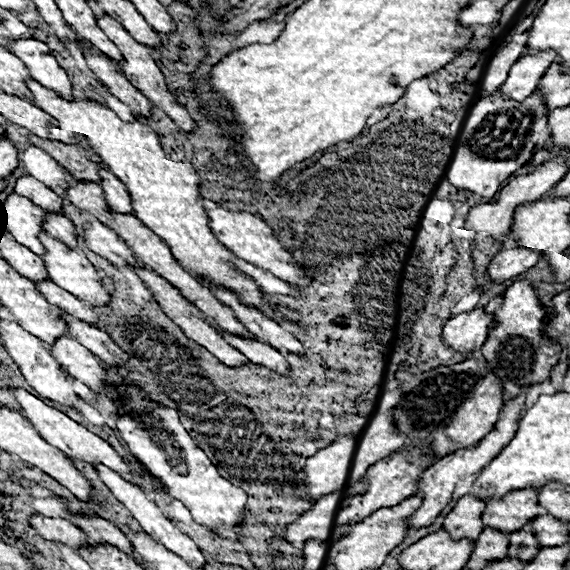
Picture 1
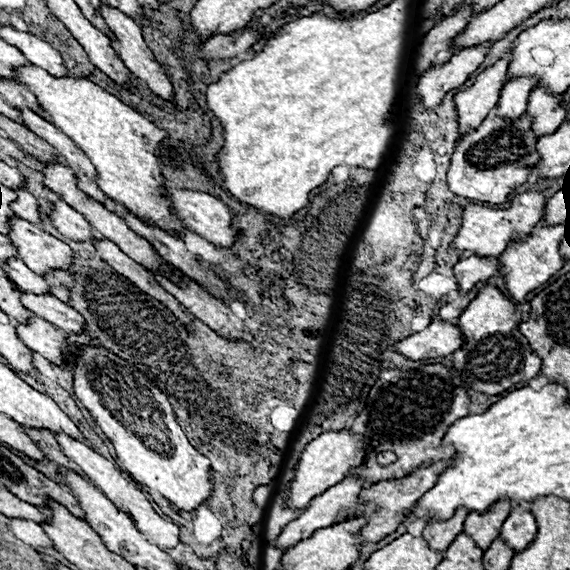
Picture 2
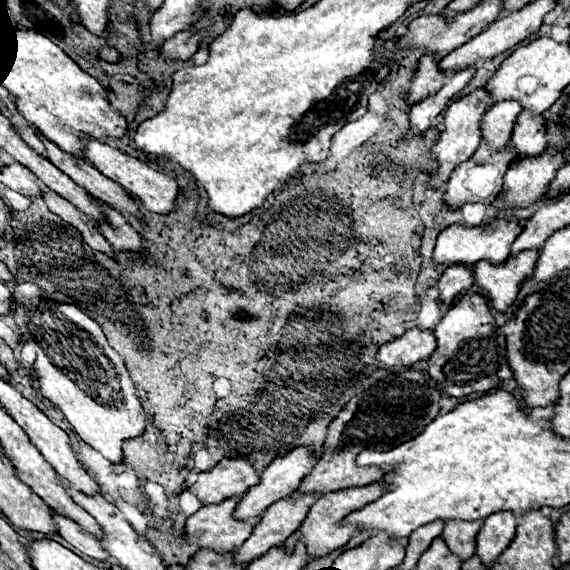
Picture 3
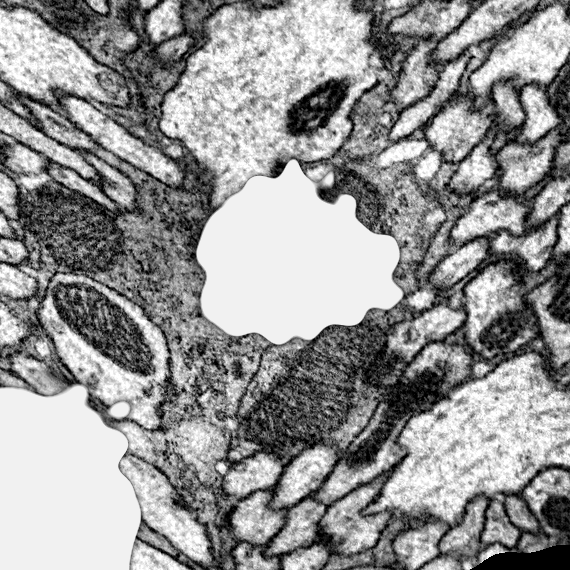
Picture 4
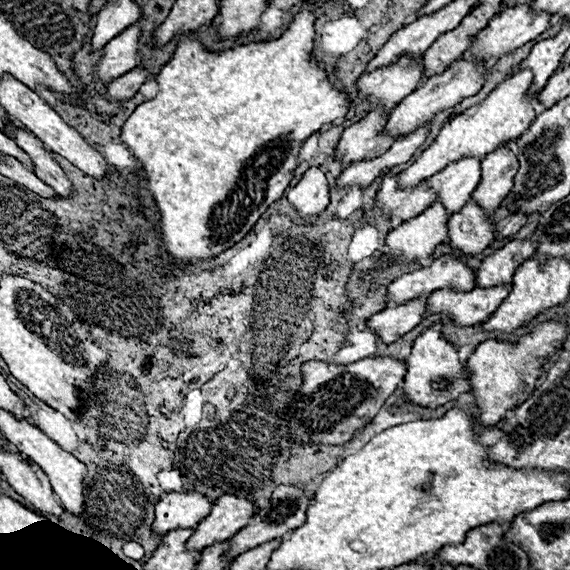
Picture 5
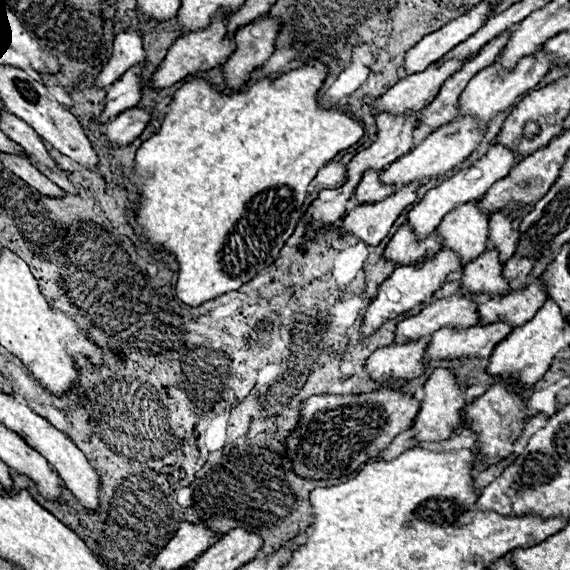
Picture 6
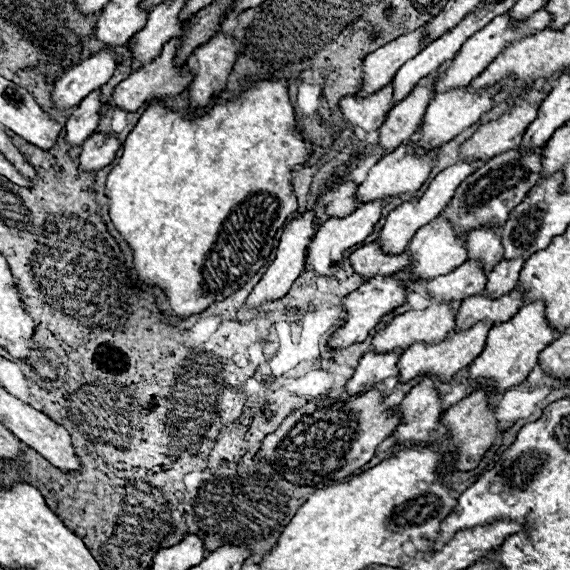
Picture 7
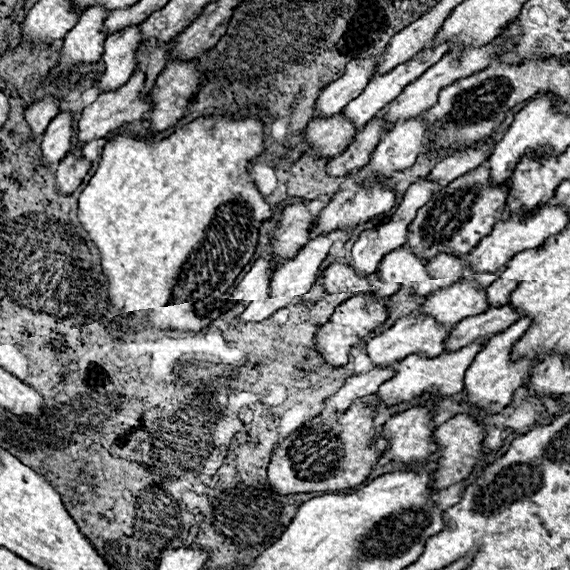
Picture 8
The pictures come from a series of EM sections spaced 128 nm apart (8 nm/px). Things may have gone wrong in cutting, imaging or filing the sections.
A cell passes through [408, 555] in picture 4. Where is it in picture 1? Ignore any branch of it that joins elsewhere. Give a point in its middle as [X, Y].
[436, 556]

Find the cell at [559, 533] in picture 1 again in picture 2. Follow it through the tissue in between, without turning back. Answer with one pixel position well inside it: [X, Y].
[519, 530]

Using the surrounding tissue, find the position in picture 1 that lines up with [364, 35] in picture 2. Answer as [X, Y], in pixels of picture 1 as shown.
[328, 26]

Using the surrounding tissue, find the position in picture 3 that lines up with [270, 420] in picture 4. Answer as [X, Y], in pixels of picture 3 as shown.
[219, 445]

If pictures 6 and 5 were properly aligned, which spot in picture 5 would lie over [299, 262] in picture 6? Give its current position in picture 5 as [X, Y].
[271, 242]

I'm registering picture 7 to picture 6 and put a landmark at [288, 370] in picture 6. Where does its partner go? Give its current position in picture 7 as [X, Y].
[287, 366]

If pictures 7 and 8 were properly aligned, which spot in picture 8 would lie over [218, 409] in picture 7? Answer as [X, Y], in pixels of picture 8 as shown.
[232, 408]

